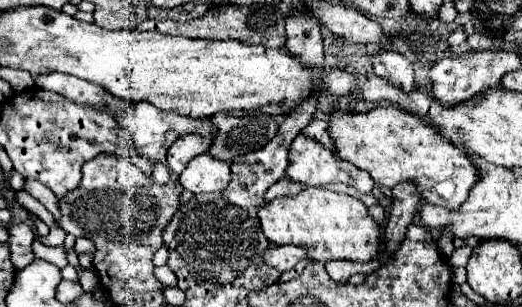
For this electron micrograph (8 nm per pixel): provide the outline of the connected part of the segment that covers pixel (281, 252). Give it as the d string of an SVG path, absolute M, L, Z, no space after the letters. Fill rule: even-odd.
M282 245L282 247L272 247L264 253L264 261L266 265L278 269L280 273L290 271L298 261L308 259L306 249L298 247L298 245Z

